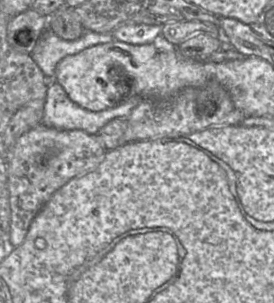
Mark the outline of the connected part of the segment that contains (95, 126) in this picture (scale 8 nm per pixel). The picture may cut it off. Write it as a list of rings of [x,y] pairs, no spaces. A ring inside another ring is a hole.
[[[51,80],[44,101],[42,123],[58,130],[82,130],[96,135],[110,120],[126,119],[141,100],[141,97],[134,96],[113,108],[90,111],[74,103],[62,86]]]

